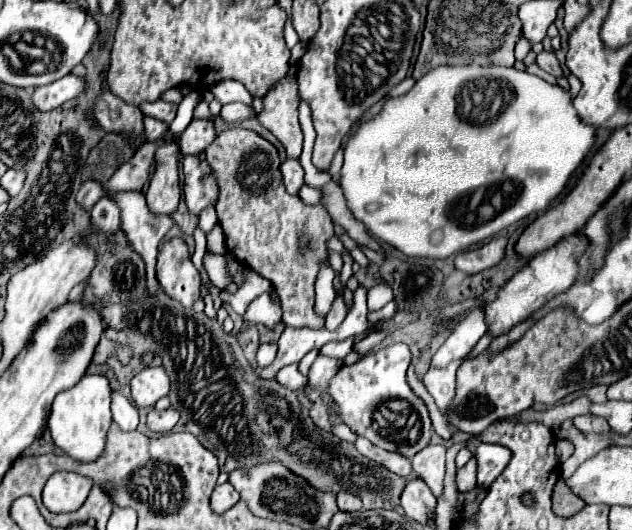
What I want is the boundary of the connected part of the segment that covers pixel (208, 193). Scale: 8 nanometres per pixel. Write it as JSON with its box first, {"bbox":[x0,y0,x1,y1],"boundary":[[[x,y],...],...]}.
{"bbox":[184,157,218,215],"boundary":[[[184,157],[184,201],[190,213],[198,215],[208,203],[218,199],[218,185],[214,183],[214,175],[210,165],[198,157]]]}

